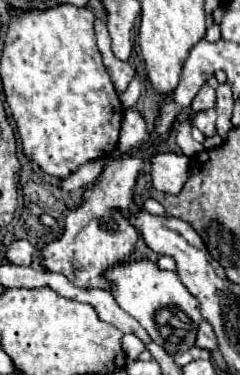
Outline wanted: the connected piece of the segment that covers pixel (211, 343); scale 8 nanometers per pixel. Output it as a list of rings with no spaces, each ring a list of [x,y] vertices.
[[[203,321],[199,325],[199,333],[197,333],[197,347],[207,349],[207,351],[215,351],[217,349],[217,339],[215,333],[211,329],[211,325],[207,321]]]

